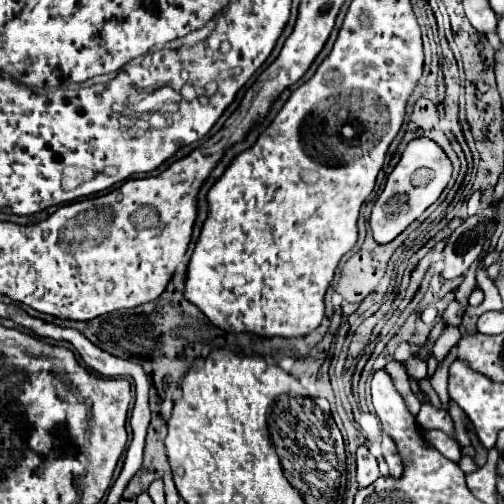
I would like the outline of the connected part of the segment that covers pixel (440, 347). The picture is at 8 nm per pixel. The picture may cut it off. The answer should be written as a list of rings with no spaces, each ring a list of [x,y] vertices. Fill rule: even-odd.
[[[446,326],[446,328],[444,328],[444,332],[440,334],[440,338],[436,340],[434,350],[432,350],[432,356],[436,358],[436,366],[442,366],[442,362],[446,360],[446,356],[448,356],[450,350],[458,344],[460,338],[462,338],[462,336],[460,336],[460,332],[458,332],[456,326]]]

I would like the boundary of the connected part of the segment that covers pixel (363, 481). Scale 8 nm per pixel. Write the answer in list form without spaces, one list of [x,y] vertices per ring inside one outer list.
[[[360,446],[360,448],[356,450],[356,462],[358,462],[358,468],[356,468],[358,486],[360,486],[360,488],[366,488],[366,486],[370,486],[370,484],[378,478],[378,462],[376,462],[376,458],[368,452],[366,446]]]

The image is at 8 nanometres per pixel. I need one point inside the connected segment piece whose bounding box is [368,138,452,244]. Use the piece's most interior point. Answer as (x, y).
(406, 196)

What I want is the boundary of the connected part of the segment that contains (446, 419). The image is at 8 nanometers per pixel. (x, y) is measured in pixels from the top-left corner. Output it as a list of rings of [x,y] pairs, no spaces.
[[[422,404],[422,410],[418,414],[418,424],[420,424],[422,432],[438,428],[438,430],[446,432],[448,436],[454,436],[454,426],[452,426],[450,414],[444,410],[436,410],[432,404]]]

